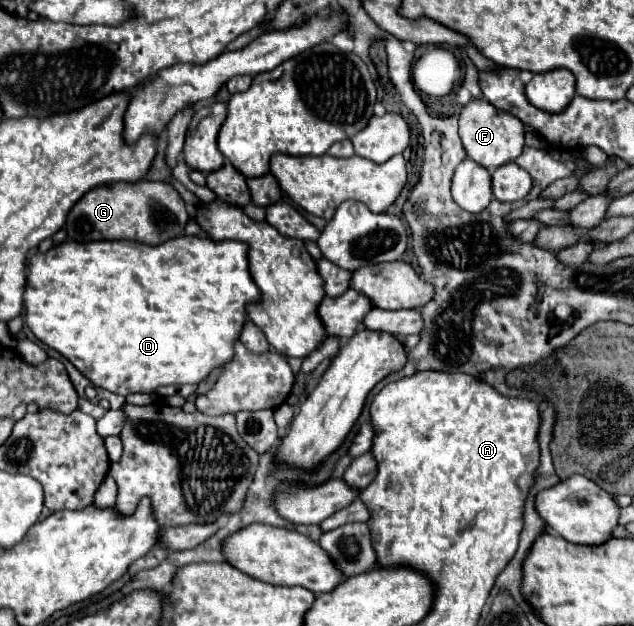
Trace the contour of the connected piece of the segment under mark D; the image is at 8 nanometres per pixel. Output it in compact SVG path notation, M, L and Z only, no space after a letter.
M178 236L158 246L126 242L126 240L98 240L98 242L62 242L60 246L50 248L44 254L34 254L30 258L30 274L24 292L26 306L26 324L34 332L34 336L46 346L58 350L64 358L68 358L94 386L110 390L114 394L132 394L132 392L154 392L160 386L170 384L198 384L202 382L214 368L230 362L234 358L234 344L240 338L240 332L246 324L246 306L258 304L262 300L258 286L254 284L248 268L248 244L244 242L214 242L204 236Z

